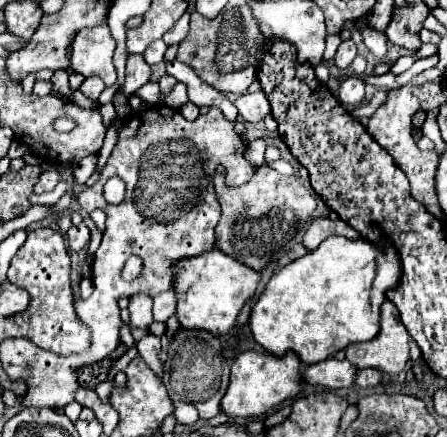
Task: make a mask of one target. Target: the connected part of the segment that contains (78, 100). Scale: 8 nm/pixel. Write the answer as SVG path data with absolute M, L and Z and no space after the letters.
M80 90L73 92L73 94L71 95L71 100L83 109L97 111L97 107L99 107L99 103L97 103L97 101L88 99L82 94Z

